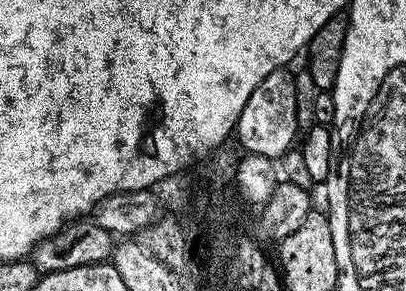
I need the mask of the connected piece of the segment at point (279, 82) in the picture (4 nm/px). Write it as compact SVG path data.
M280 69L278 71L274 71L273 73L269 73L265 77L265 81L261 81L257 85L257 89L253 89L253 93L249 93L249 101L245 101L245 109L241 109L241 117L239 118L238 123L235 125L234 134L236 136L239 135L239 143L244 148L242 149L248 155L260 155L261 157L265 157L266 159L272 161L279 161L283 158L283 155L286 154L288 150L294 148L297 143L297 139L295 142L295 135L298 136L300 134L299 130L299 122L297 121L297 97L295 96L295 77L294 74L290 70Z

